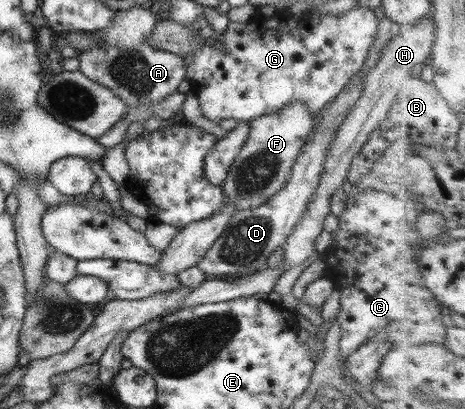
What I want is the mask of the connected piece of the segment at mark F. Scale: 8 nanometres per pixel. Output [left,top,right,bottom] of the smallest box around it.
[219,103,314,210]

